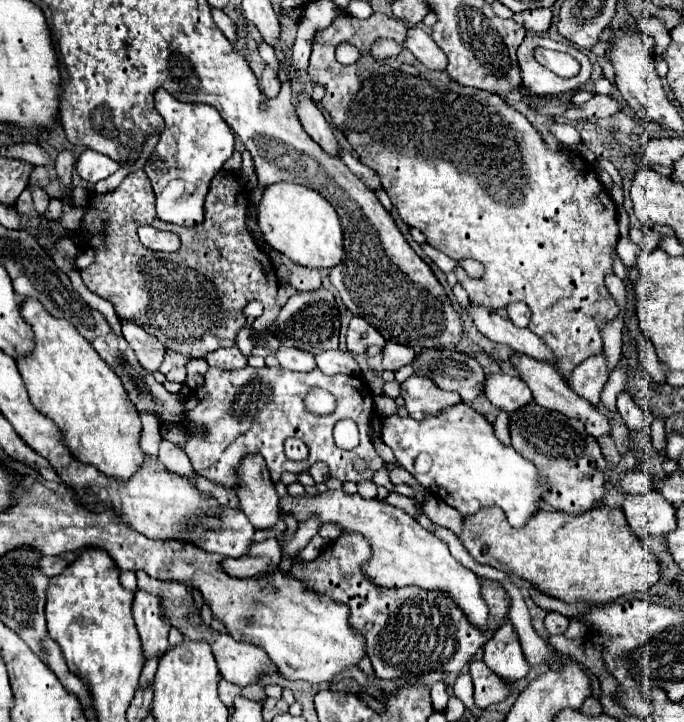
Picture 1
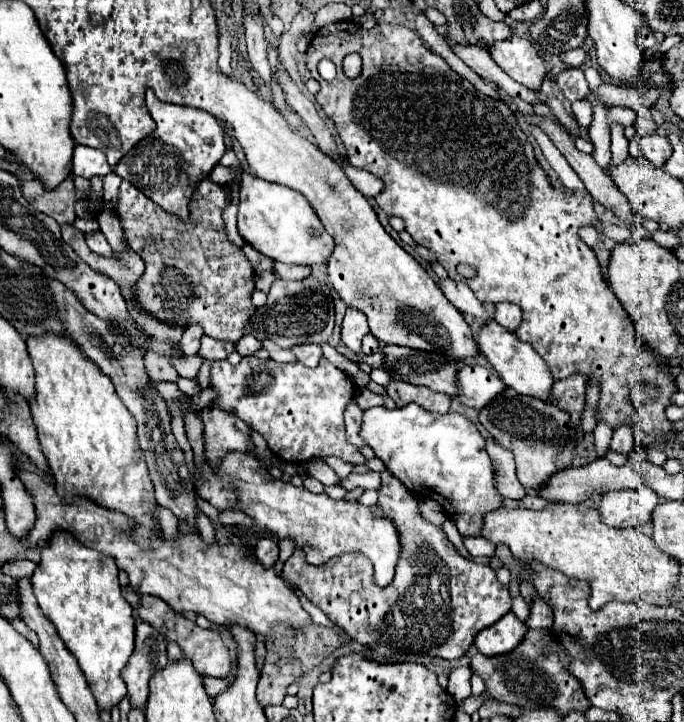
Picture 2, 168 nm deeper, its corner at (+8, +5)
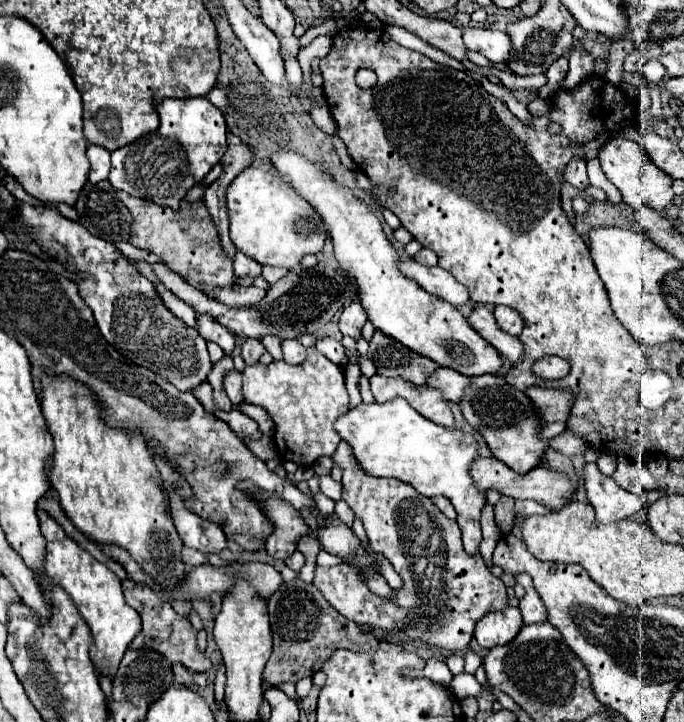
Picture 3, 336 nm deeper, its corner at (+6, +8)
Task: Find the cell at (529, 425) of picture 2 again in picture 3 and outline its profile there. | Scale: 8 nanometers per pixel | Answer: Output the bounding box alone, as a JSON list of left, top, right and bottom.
[458,374,548,474]

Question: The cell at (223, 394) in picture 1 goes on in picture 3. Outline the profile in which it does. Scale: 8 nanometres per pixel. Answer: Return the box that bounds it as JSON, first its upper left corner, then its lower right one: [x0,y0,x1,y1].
[242,348,350,466]

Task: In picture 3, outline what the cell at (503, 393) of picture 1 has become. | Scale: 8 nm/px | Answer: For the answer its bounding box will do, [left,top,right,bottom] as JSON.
[426,368,470,402]

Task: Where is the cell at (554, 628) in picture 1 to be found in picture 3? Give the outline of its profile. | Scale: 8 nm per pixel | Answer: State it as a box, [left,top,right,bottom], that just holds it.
[516,574,548,624]

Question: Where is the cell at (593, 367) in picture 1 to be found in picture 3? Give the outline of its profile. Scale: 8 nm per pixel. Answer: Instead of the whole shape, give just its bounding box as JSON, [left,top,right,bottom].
[526,386,570,440]

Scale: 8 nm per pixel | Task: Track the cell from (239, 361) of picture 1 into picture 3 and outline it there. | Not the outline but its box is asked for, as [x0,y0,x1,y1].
[196,316,234,354]

